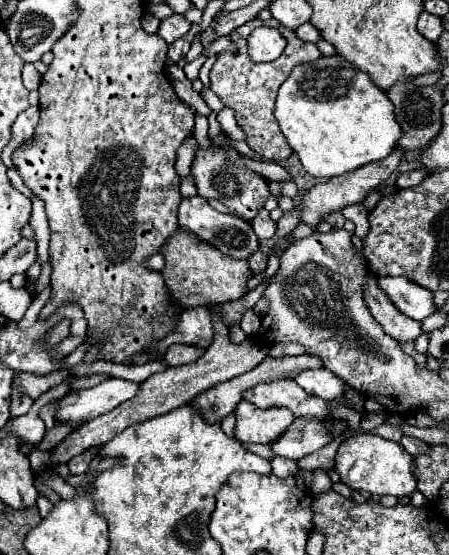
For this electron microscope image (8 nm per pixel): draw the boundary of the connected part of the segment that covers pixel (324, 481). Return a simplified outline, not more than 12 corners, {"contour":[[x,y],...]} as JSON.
{"contour":[[329,469],[313,471],[313,493],[331,489]]}

